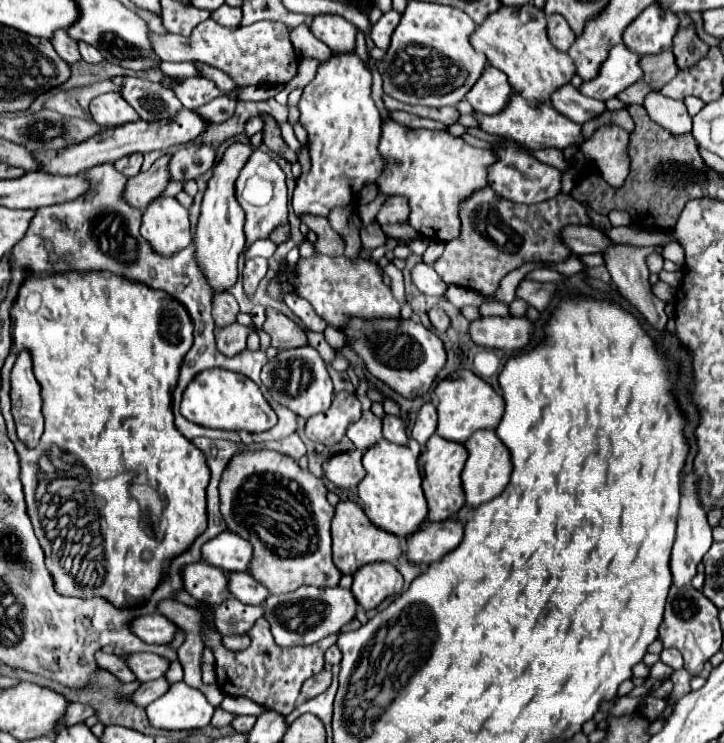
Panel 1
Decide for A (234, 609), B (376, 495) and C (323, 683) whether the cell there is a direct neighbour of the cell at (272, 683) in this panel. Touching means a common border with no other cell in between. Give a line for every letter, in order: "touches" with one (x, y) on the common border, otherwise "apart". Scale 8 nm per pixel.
A: touches (254, 623)
B: apart
C: touches (307, 679)

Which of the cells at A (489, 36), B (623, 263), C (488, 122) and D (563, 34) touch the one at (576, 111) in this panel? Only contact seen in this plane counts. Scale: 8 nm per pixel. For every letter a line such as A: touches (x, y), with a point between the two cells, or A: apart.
A: touches (556, 90)
B: apart
C: touches (565, 115)
D: apart

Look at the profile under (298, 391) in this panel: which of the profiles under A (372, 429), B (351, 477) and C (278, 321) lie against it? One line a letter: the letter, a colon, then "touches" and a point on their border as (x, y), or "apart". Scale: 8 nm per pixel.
A: apart
B: apart
C: touches (293, 347)

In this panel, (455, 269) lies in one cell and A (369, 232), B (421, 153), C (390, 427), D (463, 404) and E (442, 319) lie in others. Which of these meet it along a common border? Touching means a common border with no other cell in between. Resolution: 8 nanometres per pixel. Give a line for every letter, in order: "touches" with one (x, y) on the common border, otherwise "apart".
A: apart
B: touches (459, 211)
C: apart
D: apart
E: apart

